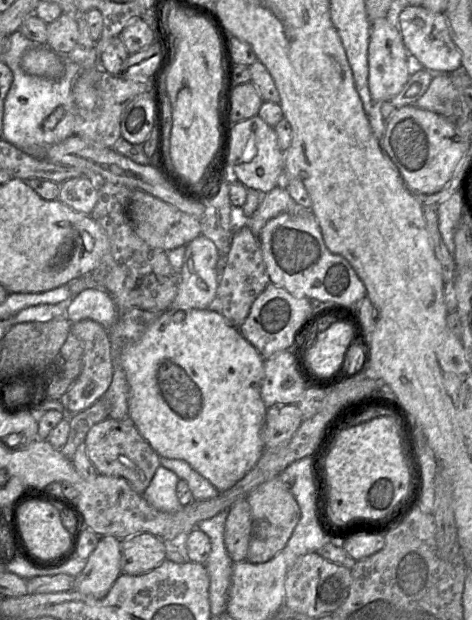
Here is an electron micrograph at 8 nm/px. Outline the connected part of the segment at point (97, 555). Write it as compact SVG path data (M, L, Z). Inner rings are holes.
M100 536L99 542L86 560L83 571L74 578L73 589L101 599L110 591L122 573L121 540L113 536Z

